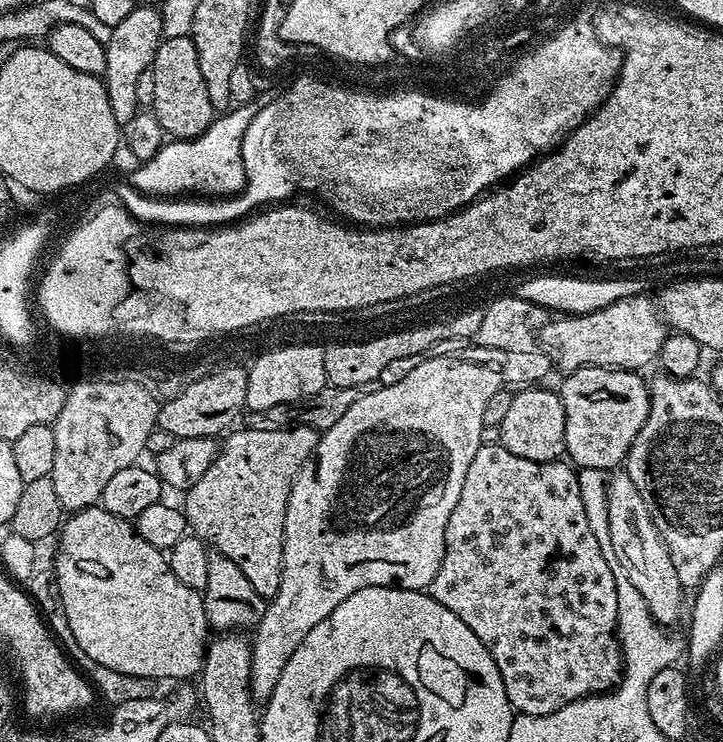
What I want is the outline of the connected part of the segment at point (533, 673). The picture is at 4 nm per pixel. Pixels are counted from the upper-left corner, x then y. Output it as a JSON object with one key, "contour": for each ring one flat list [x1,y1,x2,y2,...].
{"contour":[[499,442,488,443,481,443,478,454,474,454,470,461,470,467,466,470,466,482,462,482,462,495,458,497,458,506,454,506,450,522,446,522,446,554,442,558,442,566,438,566,438,574,434,574,430,595,442,606,446,606,450,614,458,614,458,618,462,618,462,622,466,622,466,626,470,626,470,630,478,634,482,646,490,650,498,666,498,674,502,674,506,694,519,715,554,714,554,710,562,710,570,702,610,692,619,685,624,670,624,653,620,650,616,635,618,586,614,582,614,574,610,574,606,558,602,558,601,537,596,536,592,529,592,520,588,517,589,505,582,500,579,493,577,469,571,463,560,460,530,462,530,458,518,458,518,454,510,454,510,450,506,450]]}

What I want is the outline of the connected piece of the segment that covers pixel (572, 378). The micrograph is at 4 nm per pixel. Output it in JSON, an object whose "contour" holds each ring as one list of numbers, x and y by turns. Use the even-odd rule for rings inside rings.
{"contour":[[579,368,563,377,564,385,558,388,562,410,566,414,566,438,564,450,567,459,577,469,599,468,616,470,627,461,628,451,648,417,648,384,641,373,627,368]]}

